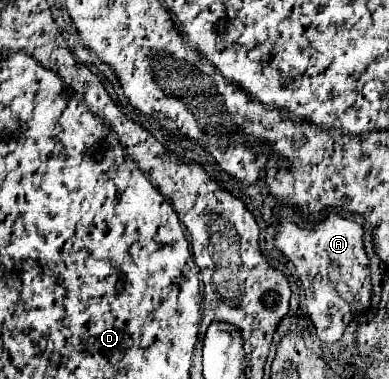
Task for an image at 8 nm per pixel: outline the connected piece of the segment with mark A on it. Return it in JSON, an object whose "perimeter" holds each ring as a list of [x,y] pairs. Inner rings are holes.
{"perimeter":[[[329,214],[325,222],[317,224],[315,228],[297,228],[293,222],[283,222],[281,230],[277,232],[275,238],[275,248],[283,252],[287,260],[291,260],[297,268],[297,276],[303,282],[305,288],[305,306],[311,322],[317,328],[317,336],[333,344],[341,338],[343,330],[347,328],[349,320],[353,318],[355,312],[361,312],[369,304],[369,292],[371,292],[371,278],[369,278],[369,260],[363,250],[363,228],[347,220],[339,214]],[[336,281],[344,282],[349,286],[349,292],[353,296],[353,304],[346,302],[337,295]]]}

